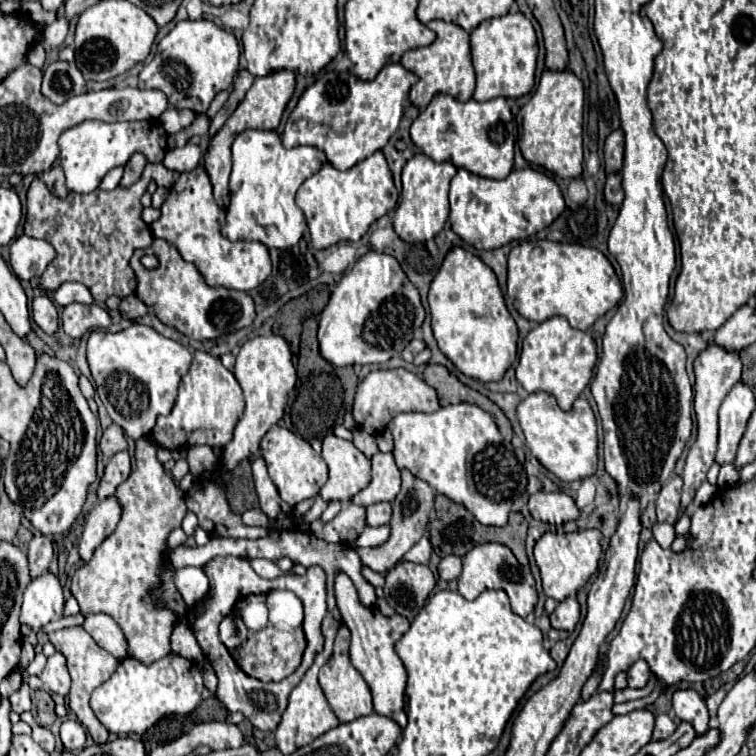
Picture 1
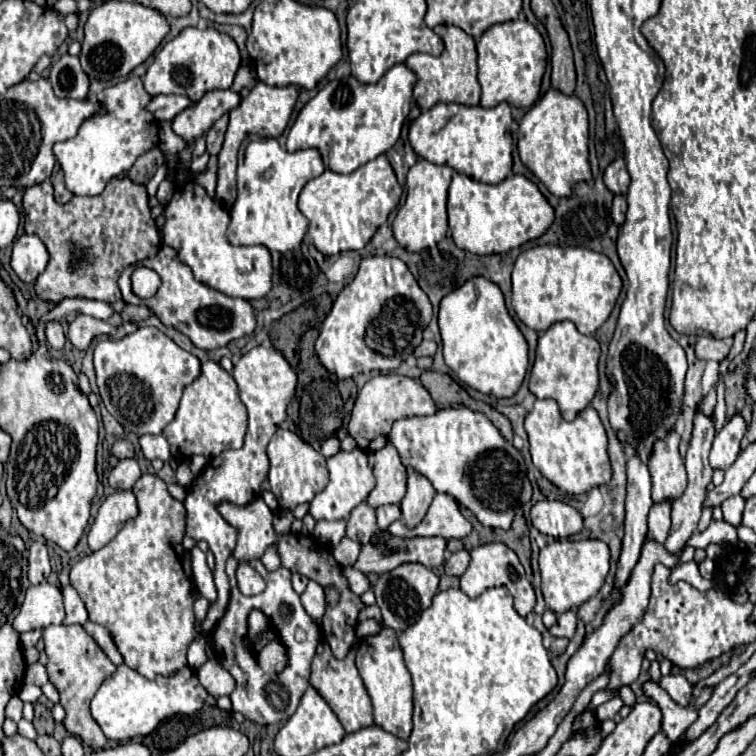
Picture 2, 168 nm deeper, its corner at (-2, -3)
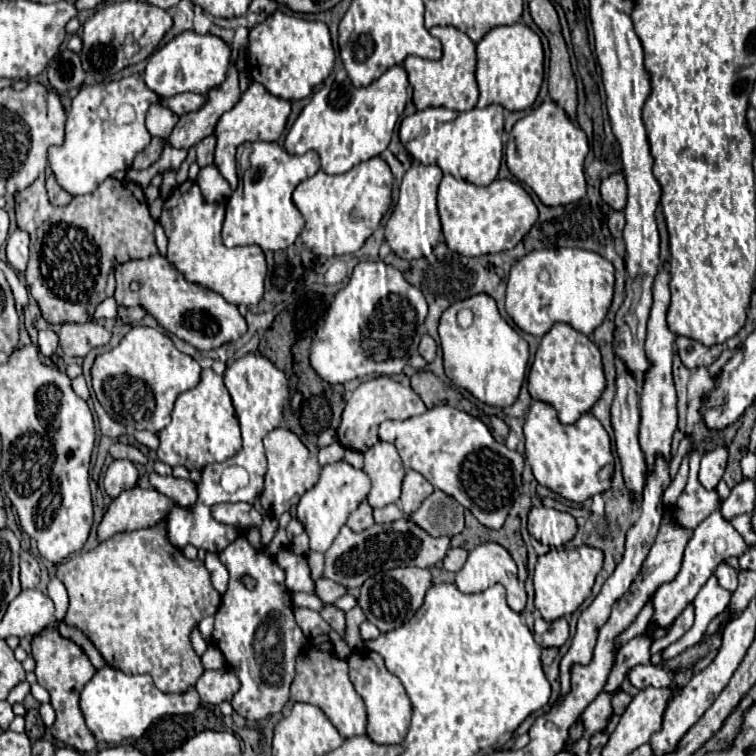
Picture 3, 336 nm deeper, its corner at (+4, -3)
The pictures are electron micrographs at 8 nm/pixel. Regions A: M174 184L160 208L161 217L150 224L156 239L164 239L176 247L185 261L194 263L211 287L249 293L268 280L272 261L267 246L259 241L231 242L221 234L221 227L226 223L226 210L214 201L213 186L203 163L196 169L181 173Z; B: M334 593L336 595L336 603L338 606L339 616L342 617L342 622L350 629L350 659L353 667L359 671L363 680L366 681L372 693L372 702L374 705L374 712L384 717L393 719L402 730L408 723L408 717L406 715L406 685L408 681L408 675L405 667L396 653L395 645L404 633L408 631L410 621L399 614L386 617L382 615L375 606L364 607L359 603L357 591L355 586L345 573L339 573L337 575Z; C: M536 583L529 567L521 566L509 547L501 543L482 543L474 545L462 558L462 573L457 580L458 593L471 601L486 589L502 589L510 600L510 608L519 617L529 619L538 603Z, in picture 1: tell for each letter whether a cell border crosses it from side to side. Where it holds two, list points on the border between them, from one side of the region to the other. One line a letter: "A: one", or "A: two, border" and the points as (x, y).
A: one
B: one
C: one

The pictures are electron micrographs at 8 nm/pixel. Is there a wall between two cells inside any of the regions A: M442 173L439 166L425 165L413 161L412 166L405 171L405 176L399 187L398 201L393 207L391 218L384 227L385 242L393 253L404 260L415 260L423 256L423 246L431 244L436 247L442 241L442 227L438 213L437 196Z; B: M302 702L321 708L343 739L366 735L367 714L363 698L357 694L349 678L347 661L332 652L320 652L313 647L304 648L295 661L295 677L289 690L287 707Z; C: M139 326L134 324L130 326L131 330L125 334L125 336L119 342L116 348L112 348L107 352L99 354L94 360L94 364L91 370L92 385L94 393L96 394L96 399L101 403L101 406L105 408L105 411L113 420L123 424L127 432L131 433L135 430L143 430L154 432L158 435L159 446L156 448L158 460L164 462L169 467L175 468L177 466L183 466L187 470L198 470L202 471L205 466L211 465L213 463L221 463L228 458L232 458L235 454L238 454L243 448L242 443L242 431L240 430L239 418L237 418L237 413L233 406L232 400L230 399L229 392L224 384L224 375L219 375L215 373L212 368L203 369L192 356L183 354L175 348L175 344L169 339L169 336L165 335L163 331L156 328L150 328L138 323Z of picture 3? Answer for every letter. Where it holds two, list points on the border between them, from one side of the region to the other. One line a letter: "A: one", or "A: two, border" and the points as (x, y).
A: one
B: one
C: two, border (202, 370), (198, 384), (186, 389), (176, 398), (171, 410), (170, 422), (158, 434)

